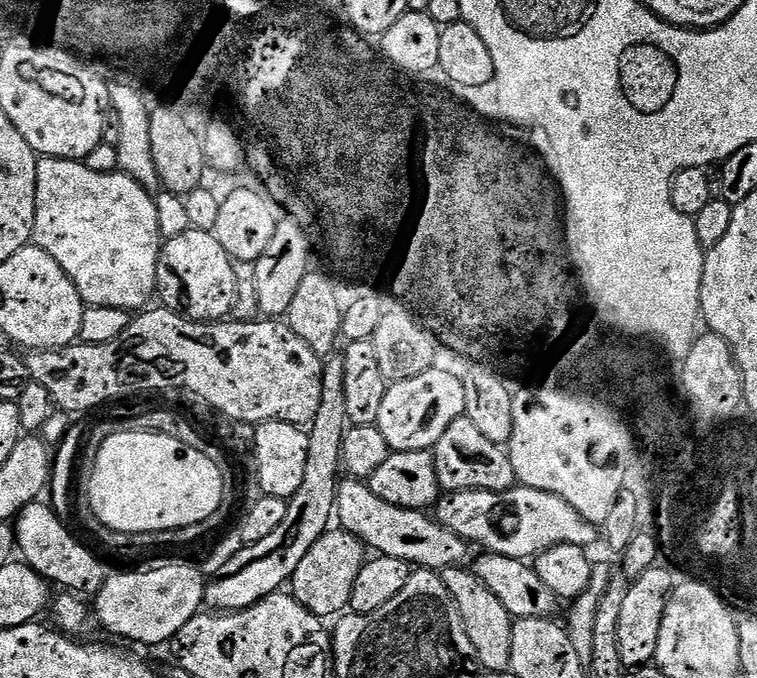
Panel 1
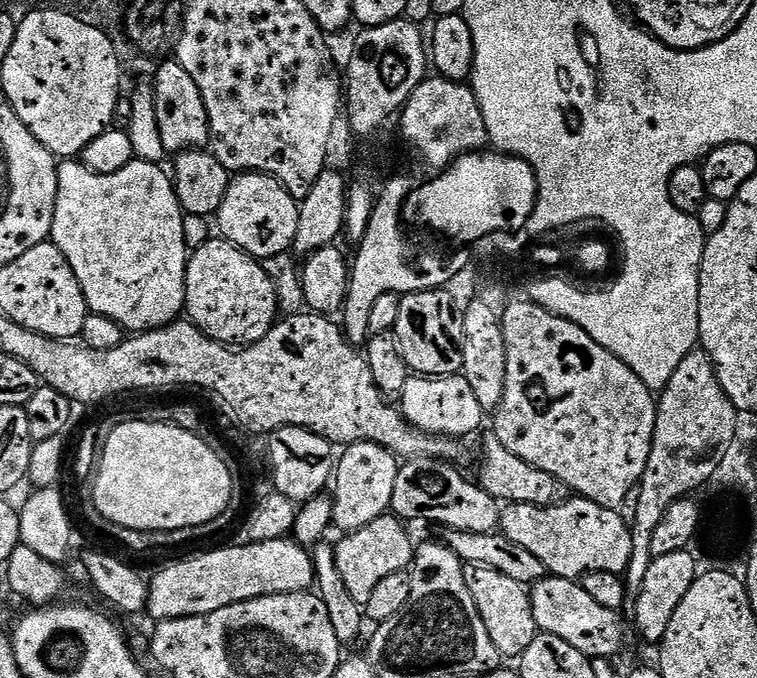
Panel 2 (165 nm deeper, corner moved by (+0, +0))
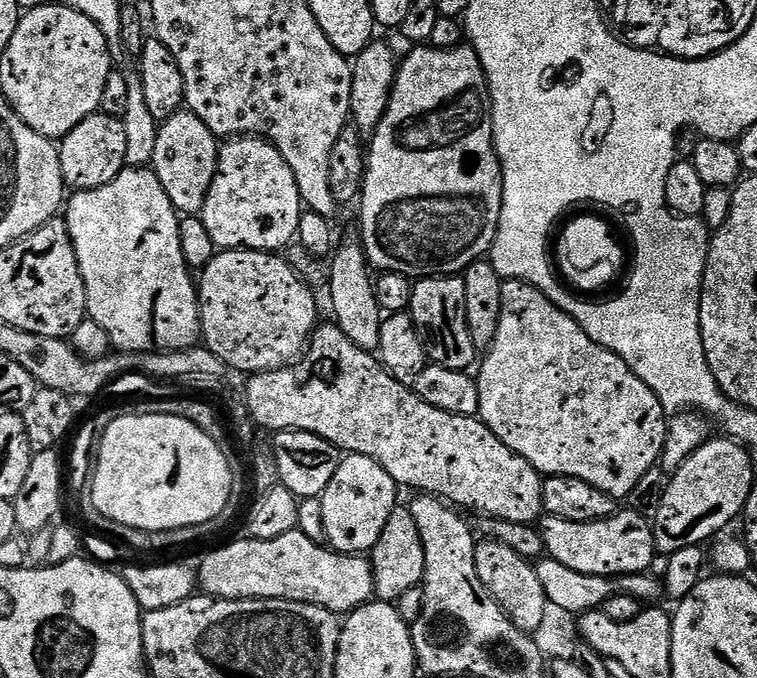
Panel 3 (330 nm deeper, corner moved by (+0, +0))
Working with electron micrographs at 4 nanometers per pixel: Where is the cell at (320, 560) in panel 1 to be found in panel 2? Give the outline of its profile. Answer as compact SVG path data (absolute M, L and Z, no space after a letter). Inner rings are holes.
M385 514L374 518L370 526L357 532L349 532L339 537L335 545L338 573L346 584L351 598L357 604L366 606L370 602L370 594L390 574L407 572L411 569L414 559L414 543L407 532L405 521L395 514Z

